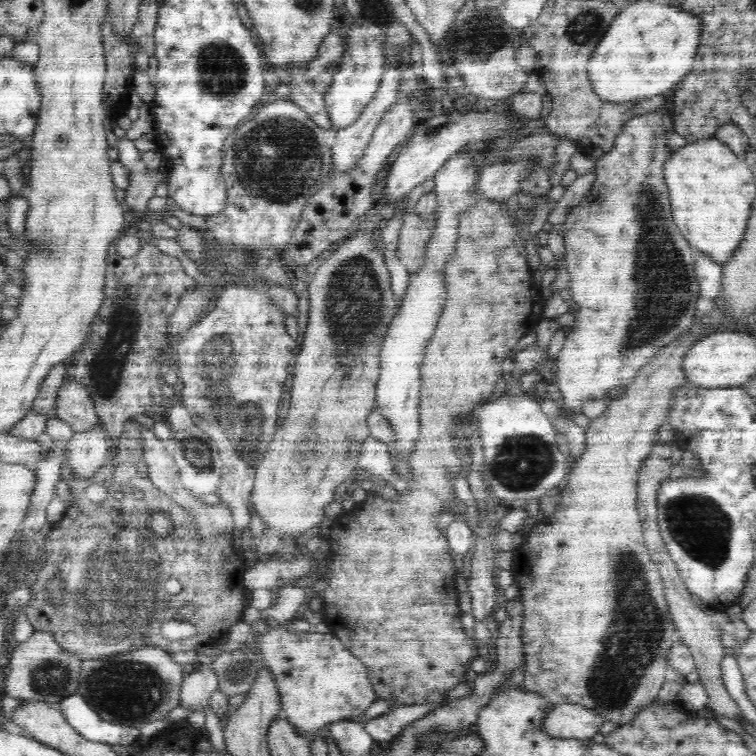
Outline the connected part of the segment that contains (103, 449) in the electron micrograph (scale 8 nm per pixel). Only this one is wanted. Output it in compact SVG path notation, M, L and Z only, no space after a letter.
M96 425L81 433L74 433L65 443L66 465L72 469L72 477L85 481L107 464L112 441L104 425Z

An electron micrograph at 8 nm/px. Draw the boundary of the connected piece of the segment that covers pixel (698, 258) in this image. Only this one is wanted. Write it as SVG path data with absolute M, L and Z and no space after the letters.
M695 253L694 272L704 299L713 300L722 294L722 271L721 264L710 258L710 255Z

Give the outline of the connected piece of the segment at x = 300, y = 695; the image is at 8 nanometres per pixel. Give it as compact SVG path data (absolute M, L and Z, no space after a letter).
M275 624L272 630L260 637L258 650L262 663L268 668L274 682L279 688L281 698L281 714L302 738L316 738L320 730L340 719L352 720L356 716L365 713L372 706L376 696L369 679L368 669L362 664L362 660L354 656L348 648L333 634L318 634L308 632L292 634L284 629L284 624Z

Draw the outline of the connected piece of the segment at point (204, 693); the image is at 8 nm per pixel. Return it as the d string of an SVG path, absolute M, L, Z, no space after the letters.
M202 665L195 670L186 673L181 684L181 691L179 692L179 705L182 708L191 708L191 712L186 718L186 722L195 726L196 729L205 726L206 712L204 708L209 706L210 694L217 689L218 679L215 672L212 672L211 665Z

